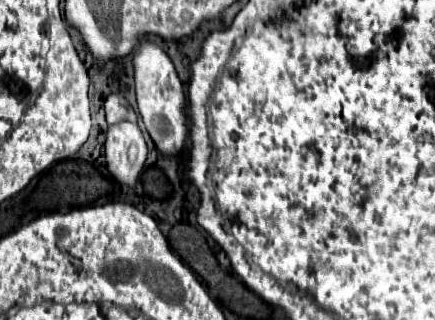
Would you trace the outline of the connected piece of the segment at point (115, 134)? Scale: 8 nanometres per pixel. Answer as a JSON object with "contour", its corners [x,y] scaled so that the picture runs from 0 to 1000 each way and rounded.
{"contour":[[[299,378],[253,391],[244,409],[239,472],[257,553],[271,572],[308,578],[326,541],[340,478],[322,397]]]}

